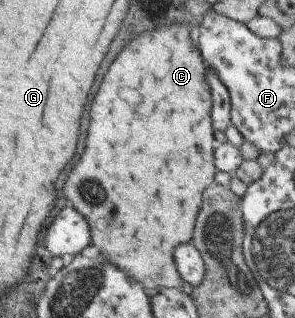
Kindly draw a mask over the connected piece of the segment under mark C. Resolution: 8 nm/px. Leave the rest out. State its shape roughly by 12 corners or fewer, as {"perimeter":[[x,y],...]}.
{"perimeter":[[186,22],[135,36],[65,196],[153,298],[213,184]]}

